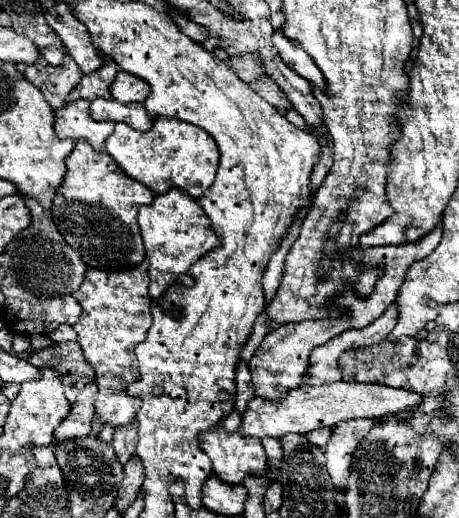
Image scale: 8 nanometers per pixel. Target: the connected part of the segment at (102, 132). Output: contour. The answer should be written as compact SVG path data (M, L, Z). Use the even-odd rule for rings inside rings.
M74 100L64 104L54 112L54 130L58 138L74 138L88 140L92 148L104 150L104 140L112 134L112 122L96 122L88 116L88 100Z

